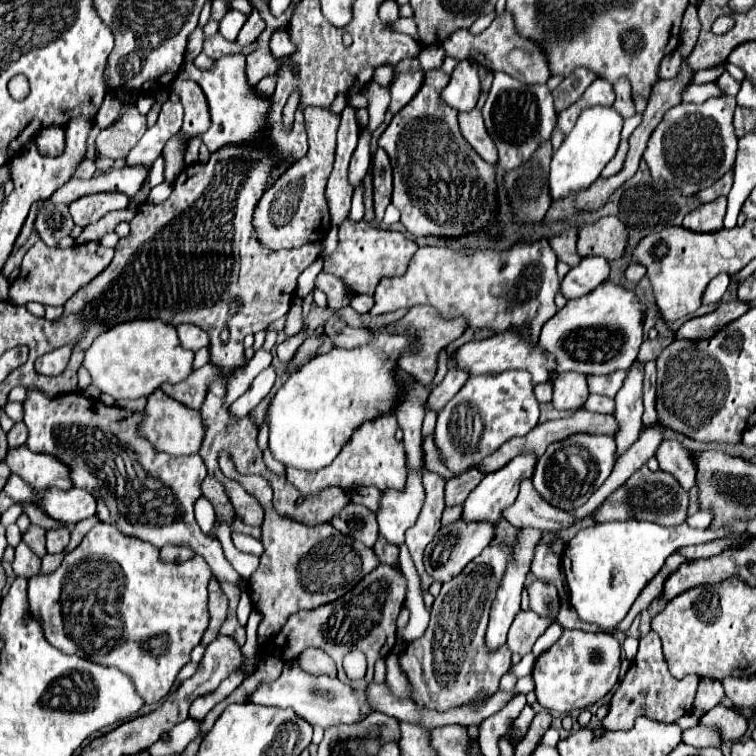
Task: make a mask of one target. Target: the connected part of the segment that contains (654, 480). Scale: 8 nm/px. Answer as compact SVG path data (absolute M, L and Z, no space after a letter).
M643 465L593 511L593 521L607 523L607 521L637 519L637 521L653 521L663 527L677 527L687 521L687 507L689 493L677 483L677 479L673 479L673 475L665 471L653 473Z

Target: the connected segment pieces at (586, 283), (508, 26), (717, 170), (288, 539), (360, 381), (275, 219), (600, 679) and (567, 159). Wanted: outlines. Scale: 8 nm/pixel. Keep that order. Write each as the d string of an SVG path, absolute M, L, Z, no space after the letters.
M583 257L561 281L561 293L567 299L577 299L591 293L609 277L609 261L603 257Z
M503 11L501 15L497 15L497 19L479 35L473 35L469 31L457 31L457 33L449 35L449 39L445 39L443 47L449 57L455 57L459 61L471 59L491 71L505 71L507 75L511 75L527 85L547 83L551 77L549 63L545 59L545 51L541 51L541 47L537 47L537 43L533 43L517 33L513 15L509 15L509 11Z
M729 95L709 99L701 105L681 103L669 109L643 153L653 181L665 181L675 185L683 195L695 195L721 179L735 163L737 137L733 131L733 111L735 97Z
M225 451L219 453L219 469L225 477L239 481L245 491L261 501L265 509L265 521L261 527L261 543L265 551L257 571L249 577L247 587L253 607L263 615L263 621L257 629L259 639L267 641L277 635L277 631L285 625L285 619L297 611L311 611L325 603L337 601L379 565L379 559L371 547L357 543L357 539L351 535L339 533L329 523L307 527L277 515L271 505L273 493L269 481L259 475L240 475Z
M389 325L375 327L373 335L377 335L377 339L373 339L373 343L365 343L365 347L331 349L329 353L311 359L277 391L267 407L269 447L277 461L303 471L323 469L339 455L341 447L349 443L353 431L361 423L377 419L377 415L389 415L389 399L401 399L401 383L397 383L397 375L393 375L393 371L401 355L411 347L411 341L407 333L397 333L389 329Z
M305 107L303 115L309 135L307 155L295 161L277 179L277 183L259 199L257 211L253 213L253 227L257 227L257 239L261 239L263 247L269 247L273 251L293 249L305 243L319 243L331 229L329 207L325 201L325 183L335 161L335 133L341 117L329 109L319 107Z
M565 629L559 641L535 661L531 675L539 705L547 711L569 713L573 709L585 709L603 699L619 679L619 651L619 641L613 635Z
M589 107L585 109L573 131L567 135L563 145L557 149L551 161L551 173L549 173L549 187L551 197L561 199L567 197L571 191L587 189L603 171L603 167L615 157L615 151L619 147L619 135L623 127L623 117L613 107Z

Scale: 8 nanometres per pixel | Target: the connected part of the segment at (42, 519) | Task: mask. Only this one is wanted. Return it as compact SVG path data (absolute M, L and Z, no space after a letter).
M19 503L24 513L26 513L30 519L31 524L38 525L44 528L46 531L51 529L62 528L61 522L55 521L50 517L47 517L39 508L36 508L33 504Z

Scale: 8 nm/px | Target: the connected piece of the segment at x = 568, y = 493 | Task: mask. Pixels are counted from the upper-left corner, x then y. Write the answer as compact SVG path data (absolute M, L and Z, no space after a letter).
M577 433L547 447L547 451L537 461L533 473L533 487L553 507L559 507L563 511L575 511L603 485L603 481L611 475L615 461L617 445L611 435Z

